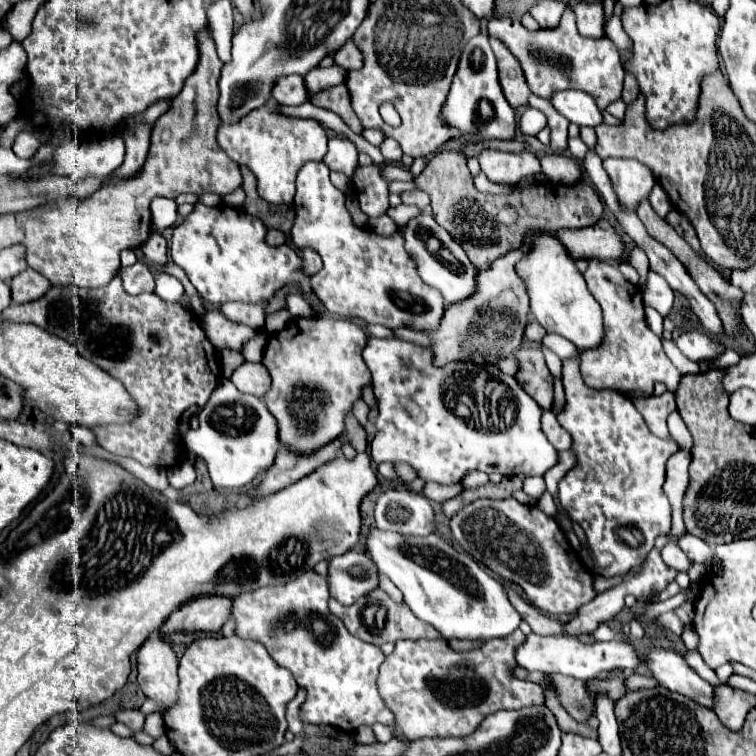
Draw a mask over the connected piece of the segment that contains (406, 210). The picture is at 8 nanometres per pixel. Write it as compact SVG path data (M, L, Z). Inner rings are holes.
M398 205L398 207L390 207L386 211L386 215L392 217L396 225L406 225L406 221L416 217L418 213L422 213L422 211L418 207L414 207L414 205Z

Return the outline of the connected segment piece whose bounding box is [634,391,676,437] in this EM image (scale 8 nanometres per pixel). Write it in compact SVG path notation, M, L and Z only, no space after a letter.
M666 391L660 397L656 397L656 395L652 395L652 397L634 397L634 405L644 415L644 421L650 423L652 429L658 429L656 435L670 437L670 431L666 427L667 418L672 411L676 411L672 391Z

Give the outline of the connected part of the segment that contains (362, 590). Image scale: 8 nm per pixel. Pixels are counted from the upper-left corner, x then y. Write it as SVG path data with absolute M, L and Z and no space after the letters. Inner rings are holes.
M352 549L330 561L330 595L342 605L352 605L378 587L378 569L368 553Z

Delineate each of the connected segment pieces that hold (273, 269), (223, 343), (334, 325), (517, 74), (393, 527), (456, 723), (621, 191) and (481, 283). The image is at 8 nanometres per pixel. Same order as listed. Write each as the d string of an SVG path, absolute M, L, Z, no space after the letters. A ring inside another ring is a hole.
M194 205L194 211L184 217L172 231L170 257L184 269L198 295L210 305L228 301L240 303L268 303L278 289L294 285L302 293L310 291L310 275L304 273L304 259L290 245L272 247L266 243L266 225L236 207Z
M210 309L210 315L202 315L200 325L216 349L230 349L238 353L250 339L256 339L264 333L264 329L230 323L218 309Z
M330 315L312 319L290 319L288 327L274 333L266 345L262 363L270 371L272 387L264 395L264 403L270 413L278 419L280 443L290 445L292 451L316 451L316 447L326 445L330 439L344 431L344 413L352 409L352 403L362 395L362 387L372 381L370 371L362 359L362 347L366 345L366 331L346 319L336 319Z
M492 39L490 45L498 61L498 75L506 101L514 109L528 105L528 97L532 93L526 87L526 79L522 79L522 69L518 67L518 61L514 59L514 55L510 55L510 51L506 51L506 47L502 47L502 43L498 43L498 39Z
M384 491L376 503L376 527L400 535L434 533L430 501L414 491Z
M518 629L508 637L486 641L480 649L466 653L456 653L442 639L418 639L418 641L398 641L394 653L390 653L380 665L378 689L386 699L386 705L396 717L396 727L408 739L438 737L438 735L470 735L478 723L498 709L524 709L532 705L544 705L544 691L538 683L522 681L512 675L514 647L522 643L524 633Z
M606 159L604 169L612 181L612 189L626 211L636 211L638 203L648 199L656 185L654 175L646 165L632 159Z
M520 247L504 257L498 257L490 263L488 269L476 269L476 291L446 307L442 315L442 329L430 333L432 341L432 351L436 365L448 365L452 361L470 361L478 365L486 363L498 363L504 357L510 357L522 337L524 329L528 323L528 311L530 311L530 297L526 291L524 279L516 273L516 263L526 255L530 247Z

